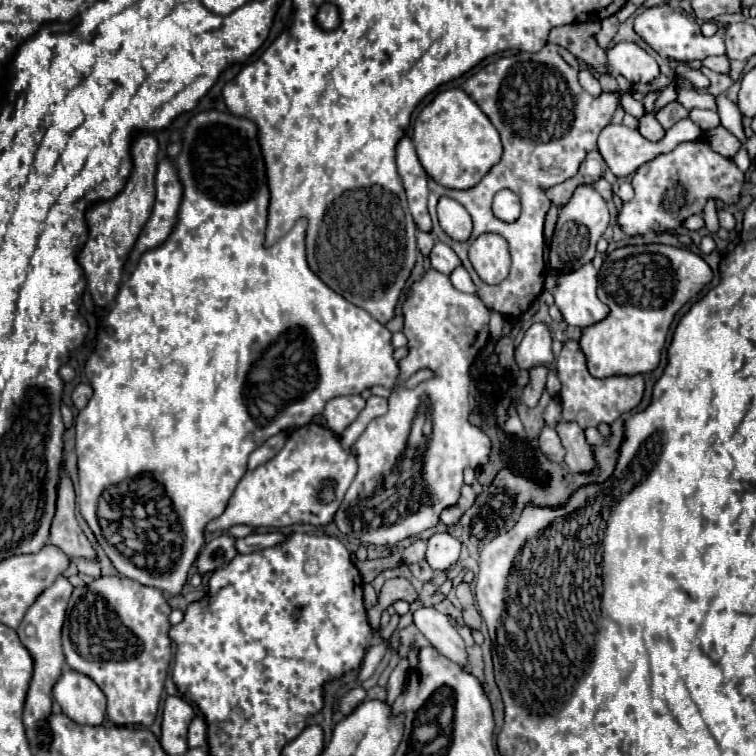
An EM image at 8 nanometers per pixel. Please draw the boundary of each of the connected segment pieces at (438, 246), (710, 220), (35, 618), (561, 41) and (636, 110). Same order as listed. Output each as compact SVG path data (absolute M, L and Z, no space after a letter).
M444 242L434 244L434 248L430 252L430 266L432 268L436 268L438 272L444 272L444 274L450 274L458 264L460 264L460 260L448 244L444 244Z
M708 200L708 204L706 204L706 208L704 208L704 222L706 222L706 228L712 232L712 234L716 234L718 232L718 216L716 216L716 202L714 200Z
M58 576L54 580L52 586L48 586L38 598L36 602L28 608L28 612L24 614L24 620L20 622L20 626L16 628L16 634L20 638L20 642L28 648L32 660L34 660L34 672L32 672L32 680L30 680L30 688L26 694L26 702L24 702L24 726L26 726L26 736L30 740L30 744L36 748L40 744L46 744L48 738L48 730L46 730L46 716L50 714L52 708L52 686L58 680L58 676L64 670L64 654L62 654L62 644L60 644L60 630L64 624L64 610L66 610L66 600L70 598L72 592L72 584L64 578Z
M600 22L558 26L558 28L550 30L548 42L568 48L576 58L584 60L586 66L596 68L598 72L604 72L606 70L606 54L594 40L594 34L598 30L600 30Z
M624 96L624 98L620 100L620 106L624 108L626 114L632 114L632 116L636 116L636 118L644 114L644 106L642 106L642 102L640 102L640 100L634 100L632 96Z

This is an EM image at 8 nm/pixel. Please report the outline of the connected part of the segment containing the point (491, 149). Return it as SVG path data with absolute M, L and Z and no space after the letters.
M448 88L436 94L436 98L418 114L412 128L412 142L416 146L422 168L438 184L448 188L470 188L500 160L502 144L496 128L488 116L462 92L460 88Z

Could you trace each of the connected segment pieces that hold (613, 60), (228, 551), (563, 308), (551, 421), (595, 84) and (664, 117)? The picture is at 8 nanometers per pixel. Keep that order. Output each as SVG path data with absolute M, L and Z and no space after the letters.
M618 42L614 48L610 48L608 64L628 82L650 82L660 74L654 56L634 42Z
M220 534L216 536L214 540L210 540L198 554L198 570L200 574L206 574L206 572L212 572L216 568L220 568L222 564L230 562L234 558L234 554L238 554L236 550L236 538L230 536L230 534Z
M590 262L572 270L572 272L560 272L560 270L550 268L548 274L546 274L546 284L544 284L544 288L554 296L554 302L560 308L562 318L568 324L578 326L578 328L600 322L608 314L606 304L602 304L596 296L596 286L598 286L598 272Z
M552 398L552 402L548 404L548 408L546 408L546 412L544 412L544 420L546 420L546 424L548 426L554 426L558 420L561 419L561 406L560 400L556 398Z
M582 68L580 74L578 74L578 80L580 80L580 86L582 86L586 92L590 92L592 96L598 96L598 94L602 92L600 82L596 80L596 76L592 74L590 68Z
M674 100L674 102L666 104L664 108L660 108L654 116L656 116L656 120L662 124L662 128L666 130L666 128L672 128L678 120L686 118L686 116L688 116L688 110L686 110L678 100Z

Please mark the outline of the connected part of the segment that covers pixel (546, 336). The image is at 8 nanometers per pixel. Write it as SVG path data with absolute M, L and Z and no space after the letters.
M536 322L526 330L524 340L516 350L516 362L524 370L532 368L534 364L546 364L548 368L552 368L552 336L546 324Z

